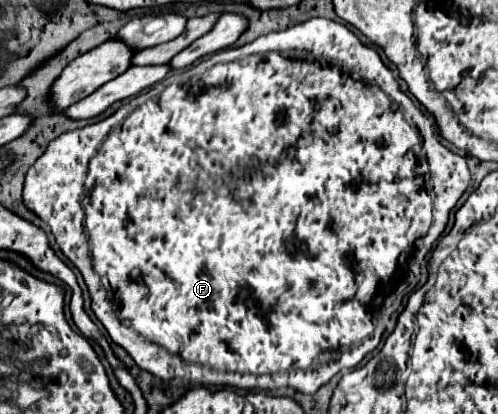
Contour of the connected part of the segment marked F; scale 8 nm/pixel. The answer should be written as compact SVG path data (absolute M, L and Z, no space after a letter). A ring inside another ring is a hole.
M314 17L314 19L308 19L308 21L304 21L304 23L298 23L298 25L294 25L294 27L288 27L288 29L284 29L284 31L276 31L276 33L268 33L268 35L262 35L262 37L258 37L258 39L256 39L256 41L252 41L252 43L248 43L248 45L242 45L242 46L240 46L240 47L234 47L234 48L230 48L230 49L224 49L224 50L222 50L222 51L220 51L220 52L218 52L218 53L216 53L216 54L214 54L214 55L212 55L212 56L210 56L210 57L208 57L208 58L205 58L205 59L203 59L203 60L201 60L201 61L200 61L200 62L198 62L198 63L197 63L197 64L196 64L196 65L193 65L193 66L192 66L192 67L191 67L191 68L189 68L189 69L188 69L188 71L184 71L184 73L172 73L172 75L170 75L170 77L166 77L166 79L164 79L164 81L160 81L160 83L156 83L156 85L154 85L154 87L152 87L152 89L148 89L148 91L146 91L146 93L142 93L142 95L138 95L138 97L134 97L134 99L130 99L130 101L128 101L128 103L124 103L124 105L122 105L122 107L118 107L118 109L116 109L116 111L114 111L114 113L112 113L112 115L110 115L110 117L106 117L106 119L102 119L102 121L98 121L98 123L90 123L90 125L86 125L86 127L82 127L82 129L74 129L74 131L66 131L66 133L62 133L62 137L56 137L56 139L54 139L54 141L52 141L52 143L50 143L50 145L48 145L48 149L46 149L46 153L44 153L44 155L42 155L42 157L40 157L40 159L38 159L38 161L36 161L36 163L34 163L34 165L32 165L32 167L30 167L30 169L28 169L28 173L26 173L26 183L24 183L24 195L22 195L22 197L24 197L24 205L26 205L26 207L28 207L28 209L32 209L32 211L34 211L34 213L36 213L36 215L38 215L38 217L40 217L40 219L42 219L42 221L46 221L46 223L48 223L48 225L50 225L50 229L52 229L52 233L54 233L54 237L55 237L55 239L56 239L56 242L57 242L57 245L58 245L58 247L59 247L59 249L60 249L60 250L61 250L61 252L62 252L62 253L64 253L64 255L66 255L66 257L68 257L68 259L70 259L70 261L72 261L72 263L74 263L74 265L76 265L76 267L78 267L78 269L80 269L80 273L82 273L82 277L84 277L84 281L86 281L86 285L88 285L88 291L90 291L90 297L92 297L92 311L94 311L94 315L96 315L96 317L98 317L98 321L100 321L100 323L102 323L102 325L104 325L104 327L106 327L106 331L108 331L108 335L110 335L110 337L112 337L112 341L114 341L114 343L118 343L118 345L120 345L120 347L124 347L124 349L126 349L126 351L128 351L128 353L130 353L130 357L132 357L132 359L134 359L134 361L136 361L136 365L138 365L138 367L140 367L140 369L144 369L144 371L150 371L150 373L154 373L154 375L156 375L156 377L160 377L160 379L162 379L162 381L172 381L172 379L192 379L192 383L194 383L194 385L196 385L196 383L198 383L198 385L214 385L214 387L222 387L222 385L234 385L234 387L240 387L240 389L280 389L280 387L290 387L290 389L294 389L294 391L300 391L300 393L306 393L306 395L314 395L314 393L316 393L316 391L318 391L318 389L320 389L320 387L322 387L322 385L326 385L326 383L328 383L328 381L330 381L330 379L332 379L332 377L334 377L334 375L336 375L336 373L340 373L340 371L342 371L342 369L352 369L352 367L356 367L356 365L358 365L358 363L360 363L360 361L362 361L362 359L364 359L364 357L366 357L366 355L368 355L368 353L370 353L370 351L374 351L374 349L376 349L376 347L378 347L378 343L380 343L380 340L381 340L381 337L382 337L382 335L383 335L383 332L384 332L384 323L380 323L380 319L382 319L382 321L388 321L388 319L390 319L390 309L392 309L392 307L398 307L398 305L404 305L404 299L406 299L406 295L408 295L408 293L410 293L410 291L412 291L412 289L414 289L414 285L416 285L416 283L418 283L418 281L416 281L416 277L414 277L414 271L412 271L412 267L410 267L410 265L416 265L416 257L414 257L414 253L416 253L416 249L418 249L418 245L420 245L420 247L422 247L422 243L420 243L420 241L424 241L424 239L426 239L426 241L424 241L424 247L426 247L426 253L428 253L428 251L432 251L432 249L433 249L433 247L434 247L434 244L435 244L435 243L436 243L436 237L440 237L440 235L442 235L442 231L444 231L444 229L446 229L446 223L448 223L448 215L450 215L450 211L452 211L452 207L454 207L454 205L456 205L456 203L458 203L458 199L460 199L460 195L462 195L462 193L464 193L464 191L466 191L466 187L468 187L468 185L470 185L470 171L468 171L468 165L466 165L466 159L464 159L464 157L460 157L460 155L456 155L456 153L452 153L452 151L450 151L450 149L446 149L446 147L444 147L444 145L442 145L442 143L440 143L440 141L438 141L438 135L436 135L436 129L434 129L434 122L435 122L435 121L434 121L434 118L433 118L433 117L432 117L432 116L430 116L430 115L426 115L426 114L424 114L424 113L423 113L423 112L422 112L422 111L421 111L421 110L420 110L420 109L419 109L419 107L416 107L416 105L414 105L414 103L412 103L412 99L408 99L408 97L406 97L406 95L404 95L404 93L402 93L402 91L400 91L400 85L398 85L398 81L396 81L396 77L394 77L394 72L393 72L393 71L390 71L390 69L388 69L388 67L386 67L386 65L384 65L384 63L382 63L382 59L381 59L381 58L380 58L380 55L379 55L379 54L378 54L378 53L377 53L377 51L376 51L376 50L375 50L375 49L374 49L374 48L372 48L372 47L370 47L370 46L367 46L367 45L362 45L362 43L360 43L360 41L358 41L358 37L356 37L356 35L354 35L354 33L352 33L352 31L350 31L350 29L348 29L348 27L346 27L346 25L342 25L342 23L334 23L334 21L330 21L330 19L322 19L322 17ZM406 107L408 107L408 115L412 115L412 123L408 123L408 121L406 121ZM404 255L408 255L408 257L414 257L414 259L412 259L412 261L408 261L408 265L406 265L406 269L404 269L404 279L402 279L402 271L398 271L398 263L400 263L400 257L404 257Z

